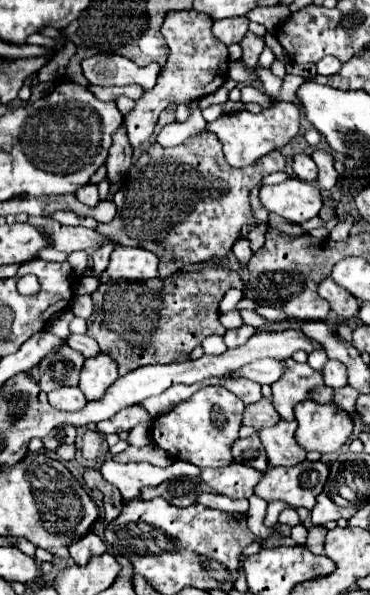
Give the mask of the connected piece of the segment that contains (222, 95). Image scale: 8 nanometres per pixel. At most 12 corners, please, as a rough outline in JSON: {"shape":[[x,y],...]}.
{"shape":[[227,81],[217,91],[198,100],[203,110],[211,105],[223,104],[229,91],[237,83]]}

